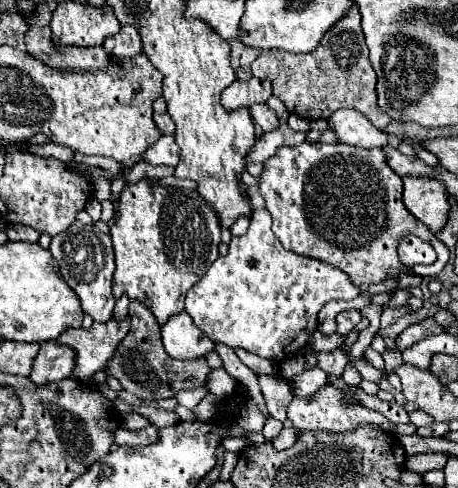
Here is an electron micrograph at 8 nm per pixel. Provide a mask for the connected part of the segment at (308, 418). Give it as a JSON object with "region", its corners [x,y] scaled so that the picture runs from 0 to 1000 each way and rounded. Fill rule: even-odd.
{"region":[[[705,791],[697,795],[683,811],[675,816],[653,816],[640,811],[631,836],[627,836],[627,857],[635,861],[640,877],[648,885],[718,885],[718,889],[758,889],[771,885],[788,873],[819,873],[832,877],[845,889],[862,889],[862,869],[854,861],[845,861],[836,848],[814,844],[788,828],[766,828],[753,824],[753,807],[727,791]]]}

